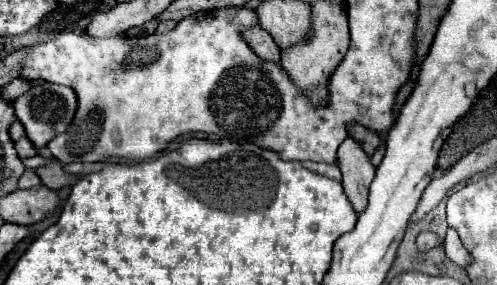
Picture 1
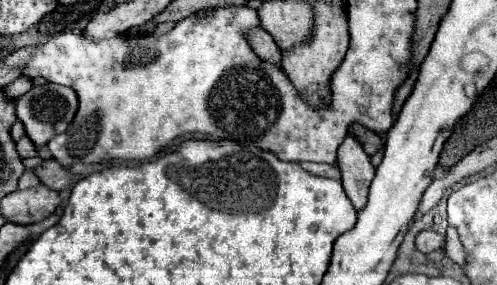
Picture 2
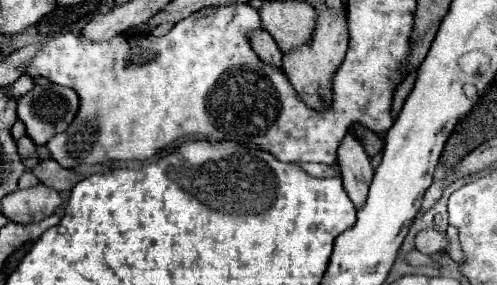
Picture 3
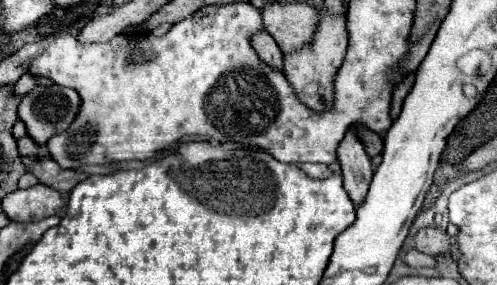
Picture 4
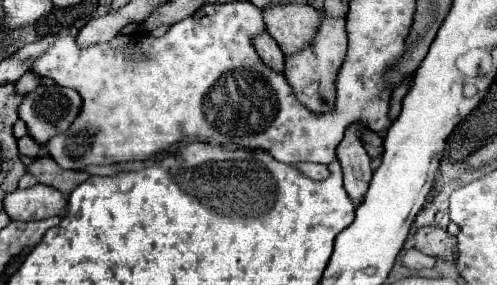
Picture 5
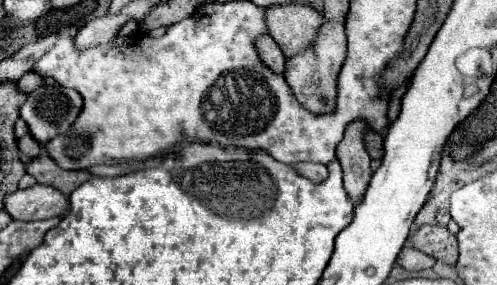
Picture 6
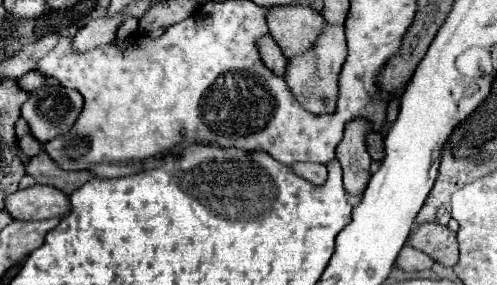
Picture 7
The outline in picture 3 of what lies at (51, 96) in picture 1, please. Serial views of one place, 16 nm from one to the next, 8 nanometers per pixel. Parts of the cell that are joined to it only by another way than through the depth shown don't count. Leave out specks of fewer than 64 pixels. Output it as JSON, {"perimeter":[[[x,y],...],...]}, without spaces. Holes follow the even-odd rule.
{"perimeter":[[[36,84],[32,92],[28,92],[24,98],[20,98],[18,104],[18,118],[26,124],[28,136],[38,144],[44,146],[52,136],[64,132],[70,122],[74,120],[80,106],[80,98],[72,88],[58,86],[58,84]]]}

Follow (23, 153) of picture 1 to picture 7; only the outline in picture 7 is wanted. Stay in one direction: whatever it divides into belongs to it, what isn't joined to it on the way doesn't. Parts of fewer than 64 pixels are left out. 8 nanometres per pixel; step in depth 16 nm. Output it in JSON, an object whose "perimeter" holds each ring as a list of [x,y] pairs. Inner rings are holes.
{"perimeter":[[[26,134],[26,136],[20,138],[20,148],[30,158],[30,156],[36,156],[42,150],[42,144],[32,134]]]}

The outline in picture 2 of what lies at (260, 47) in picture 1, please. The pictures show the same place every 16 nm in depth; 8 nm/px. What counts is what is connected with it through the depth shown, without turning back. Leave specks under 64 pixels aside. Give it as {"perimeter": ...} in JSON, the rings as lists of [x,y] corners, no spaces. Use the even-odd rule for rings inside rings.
{"perimeter":[[[256,28],[256,30],[248,32],[246,38],[248,38],[248,44],[252,46],[252,50],[254,50],[264,62],[270,62],[270,64],[280,66],[280,56],[282,56],[282,52],[280,52],[280,48],[276,46],[274,38],[272,38],[266,30]]]}

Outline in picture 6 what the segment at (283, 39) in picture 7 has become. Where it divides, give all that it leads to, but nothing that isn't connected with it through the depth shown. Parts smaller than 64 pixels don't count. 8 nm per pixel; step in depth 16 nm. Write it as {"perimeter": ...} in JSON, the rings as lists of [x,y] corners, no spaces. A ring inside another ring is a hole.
{"perimeter":[[[300,4],[270,6],[266,12],[266,24],[284,56],[290,58],[312,46],[324,24],[324,16],[314,8]]]}

